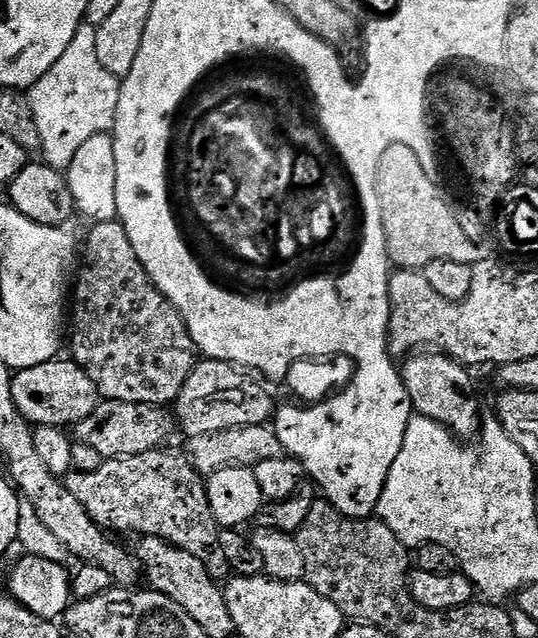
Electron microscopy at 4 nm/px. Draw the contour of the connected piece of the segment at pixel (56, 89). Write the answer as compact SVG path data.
M83 22L52 70L37 80L28 92L34 125L42 143L41 159L61 172L69 168L77 150L88 138L101 132L109 133L114 126L120 80L104 70L100 58L96 58L97 33L95 25Z

